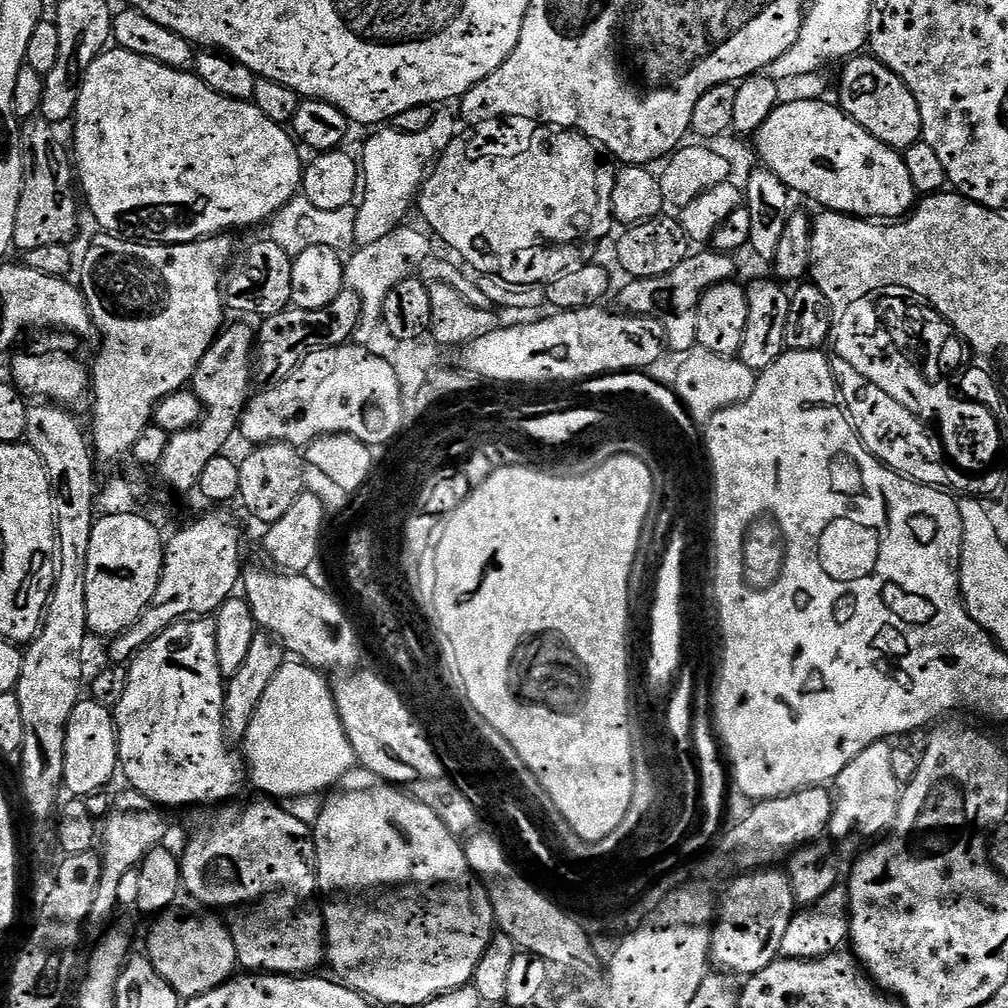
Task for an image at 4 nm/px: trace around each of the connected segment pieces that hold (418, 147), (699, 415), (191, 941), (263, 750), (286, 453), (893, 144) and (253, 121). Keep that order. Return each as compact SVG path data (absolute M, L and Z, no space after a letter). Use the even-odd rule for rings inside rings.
M444 110L437 111L433 121L420 133L409 135L406 140L408 144L392 144L391 131L380 132L365 142L364 160L362 156L362 199L356 208L354 222L354 238L359 247L365 248L381 238L386 238L386 234L390 234L407 221L404 219L411 208L413 211L420 186L426 179L426 171L440 153L446 150L446 146L450 146L450 142L458 136L457 113L442 111Z
M697 346L683 353L681 360L676 368L676 396L688 407L688 416L696 425L707 425L722 410L748 400L756 385L757 372L736 356L714 354L714 350Z
M180 894L167 909L155 917L156 925L148 936L147 959L166 978L182 998L201 996L231 980L238 968L232 933L191 894Z
M285 662L277 676L266 687L266 692L258 702L256 713L250 722L246 739L243 741L243 755L250 769L250 780L261 788L265 797L279 802L288 809L294 818L311 825L320 812L322 795L335 789L350 769L357 767L356 754L346 736L346 730L340 721L336 703L332 697L329 681L324 681L317 669L303 662Z
M261 444L251 449L245 460L239 461L240 494L239 503L248 507L248 512L256 520L261 520L264 526L278 522L294 506L294 502L306 490L304 472L306 461L301 449L294 444Z
M857 54L841 68L844 69L840 72L838 104L851 120L886 146L897 150L909 148L922 139L922 114L914 94L881 60L871 54Z
M113 47L111 50L103 51L85 70L74 113L75 122L74 172L78 177L79 191L83 199L84 196L88 199L88 208L92 211L93 218L104 227L101 229L105 233L115 234L125 240L157 244L189 244L195 240L204 240L207 236L231 233L233 231L231 228L252 228L260 223L263 225L271 221L277 212L281 212L302 188L301 149L285 125L270 122L270 118L266 118L262 110L258 110L255 104L249 101L231 100L210 90L210 86L206 86L206 82L199 80L192 72L179 72L170 66L162 66L150 58L130 54L124 48Z

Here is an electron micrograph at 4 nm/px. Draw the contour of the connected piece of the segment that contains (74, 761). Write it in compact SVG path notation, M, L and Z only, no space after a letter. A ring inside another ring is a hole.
M81 698L81 700L76 703L74 706L74 710L70 714L70 718L68 719L68 725L66 726L66 742L64 743L64 788L67 789L73 797L76 798L92 798L92 795L95 794L99 788L104 788L108 783L112 780L112 775L117 775L118 765L120 764L120 747L118 746L118 742L116 741L116 717L114 715L113 709L106 705L100 704L98 701L93 698Z

